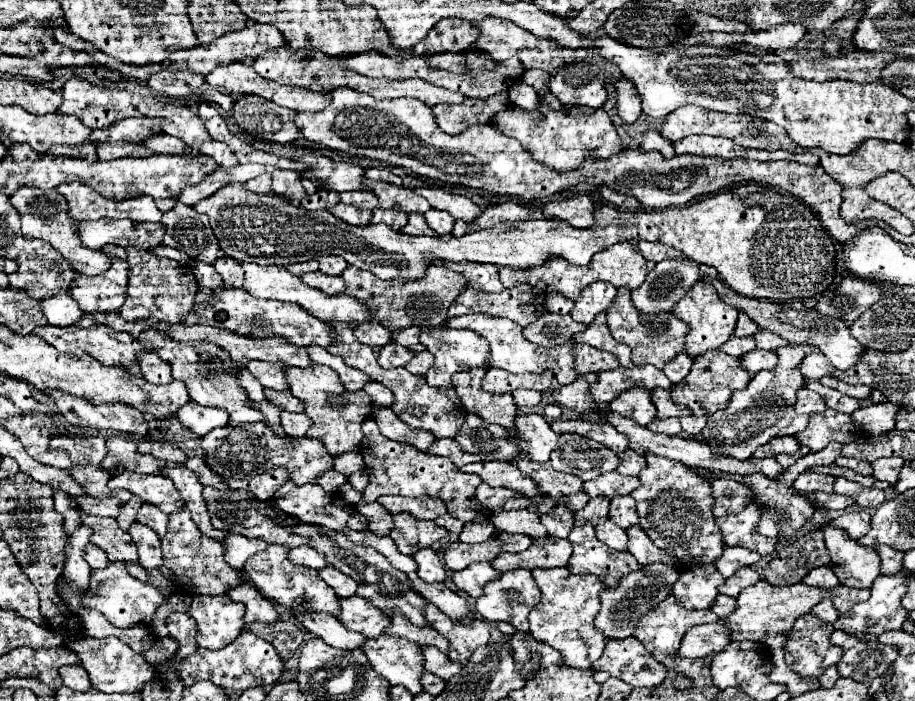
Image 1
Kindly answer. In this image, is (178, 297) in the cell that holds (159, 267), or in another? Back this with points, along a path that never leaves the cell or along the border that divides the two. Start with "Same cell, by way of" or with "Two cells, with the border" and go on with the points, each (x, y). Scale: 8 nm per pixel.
Same cell, by way of (165, 284)

